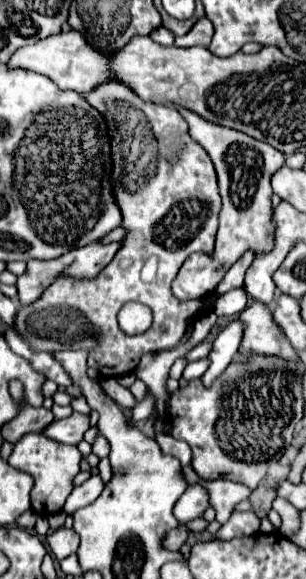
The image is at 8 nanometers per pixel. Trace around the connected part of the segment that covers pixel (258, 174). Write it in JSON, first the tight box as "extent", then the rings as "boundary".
{"extent":[173,105,285,301],"boundary":[[[173,105],[183,119],[187,121],[191,129],[191,137],[209,153],[217,179],[219,179],[219,191],[223,197],[223,209],[219,215],[219,233],[215,241],[213,253],[195,253],[187,257],[185,265],[179,269],[175,281],[173,281],[173,293],[179,301],[193,301],[203,299],[209,293],[215,291],[223,275],[229,271],[229,267],[243,257],[243,253],[253,251],[255,257],[259,253],[267,253],[271,249],[271,233],[275,225],[271,225],[271,177],[275,171],[279,171],[285,165],[285,155],[277,149],[273,149],[269,143],[257,141],[245,133],[239,133],[235,129],[227,129],[215,123],[207,123],[203,117],[199,117],[195,111],[183,109],[179,105]]]}

